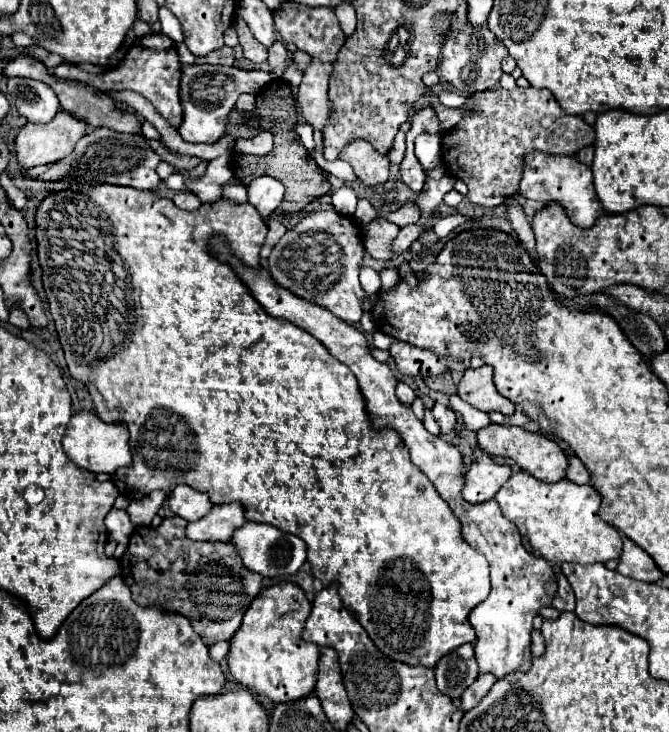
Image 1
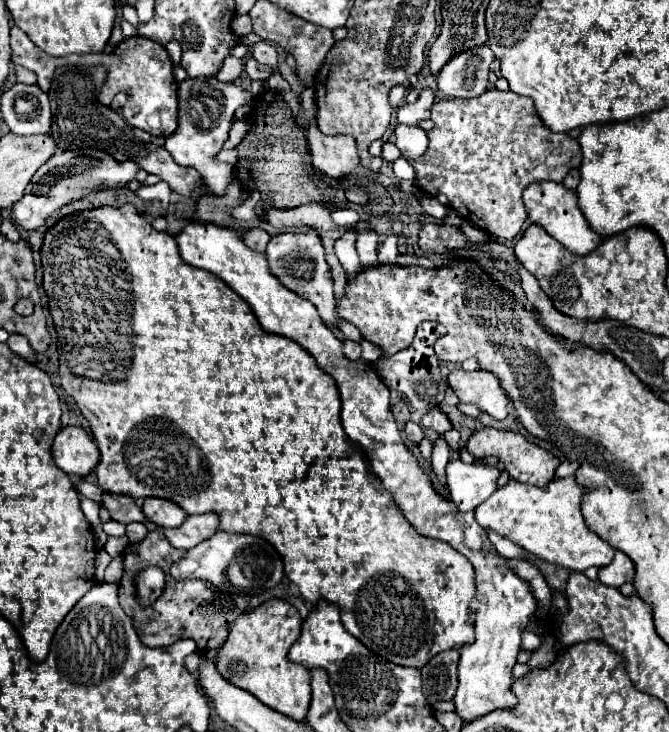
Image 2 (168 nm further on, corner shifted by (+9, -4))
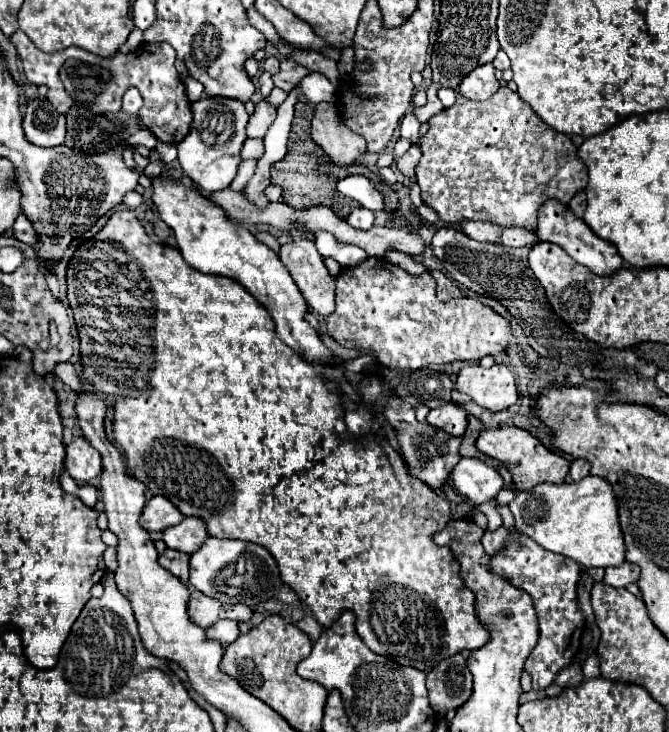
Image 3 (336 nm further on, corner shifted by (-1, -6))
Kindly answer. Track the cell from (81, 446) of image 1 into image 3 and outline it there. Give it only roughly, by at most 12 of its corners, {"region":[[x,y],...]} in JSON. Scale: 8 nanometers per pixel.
{"region":[[80,436],[68,444],[64,468],[88,484],[102,474],[102,458]]}

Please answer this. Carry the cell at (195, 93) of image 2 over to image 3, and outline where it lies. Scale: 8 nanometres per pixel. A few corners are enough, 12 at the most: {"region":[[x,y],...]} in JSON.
{"region":[[230,98],[192,104],[180,168],[208,194],[236,176],[248,114]]}

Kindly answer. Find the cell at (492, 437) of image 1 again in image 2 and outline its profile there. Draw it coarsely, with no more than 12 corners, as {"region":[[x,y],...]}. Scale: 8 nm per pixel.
{"region":[[480,428],[474,458],[494,456],[534,486],[554,478],[558,458],[510,430]]}

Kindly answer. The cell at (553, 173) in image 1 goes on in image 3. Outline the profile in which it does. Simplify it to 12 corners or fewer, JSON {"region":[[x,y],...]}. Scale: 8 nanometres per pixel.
{"region":[[546,202],[540,240],[598,276],[626,264],[568,206]]}

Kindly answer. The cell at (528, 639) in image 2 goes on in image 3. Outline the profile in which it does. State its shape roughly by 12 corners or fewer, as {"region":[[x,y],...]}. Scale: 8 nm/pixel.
{"region":[[514,530],[490,572],[532,596],[524,670],[546,690],[580,650],[582,566]]}

